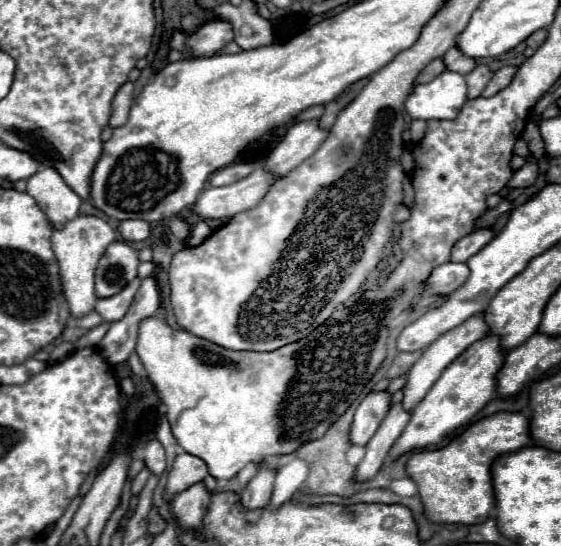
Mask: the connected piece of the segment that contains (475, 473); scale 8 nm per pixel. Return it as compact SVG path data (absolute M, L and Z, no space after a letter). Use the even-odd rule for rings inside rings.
M497 412L473 422L447 446L419 450L407 460L407 474L417 484L425 516L437 524L481 524L495 506L491 462L495 456L515 452L531 442L529 418L519 412Z

